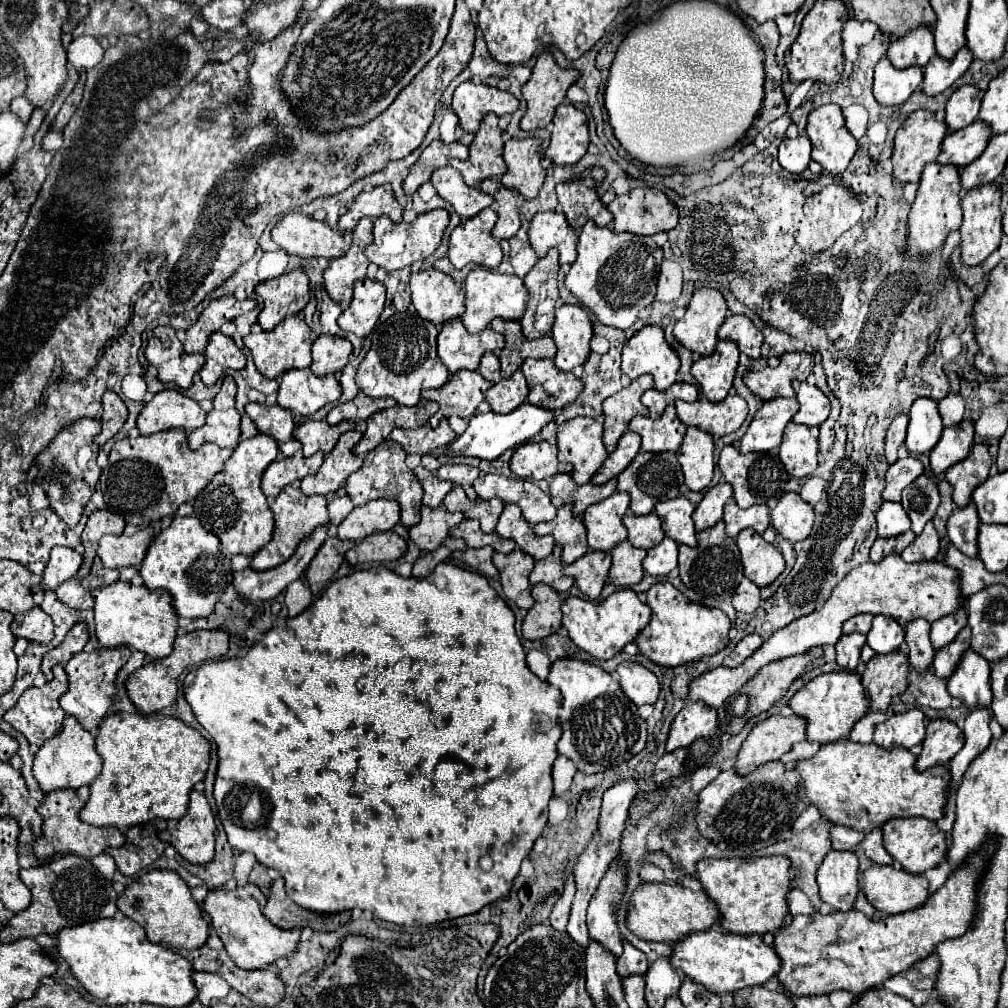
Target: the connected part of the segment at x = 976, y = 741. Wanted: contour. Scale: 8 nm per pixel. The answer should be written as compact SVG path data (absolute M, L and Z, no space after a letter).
M973 708L967 718L965 718L965 746L953 756L953 760L949 762L949 770L951 770L951 782L953 788L957 788L957 784L961 782L961 776L965 774L967 766L973 762L975 756L979 756L979 752L983 752L987 748L987 744L991 742L991 730L989 730L989 720L991 720L991 712L989 708Z

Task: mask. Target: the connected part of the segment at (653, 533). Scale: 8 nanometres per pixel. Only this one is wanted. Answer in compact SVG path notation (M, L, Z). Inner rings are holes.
M625 514L623 516L623 524L629 532L627 540L631 544L635 544L637 548L653 548L655 544L659 544L665 538L665 532L661 528L659 516L657 514L647 514L647 516L633 516L633 514Z

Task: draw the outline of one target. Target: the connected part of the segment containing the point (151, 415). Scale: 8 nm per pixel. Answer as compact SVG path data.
M161 390L147 402L137 418L137 428L143 436L167 428L181 428L191 432L205 424L205 410L191 398L177 390Z

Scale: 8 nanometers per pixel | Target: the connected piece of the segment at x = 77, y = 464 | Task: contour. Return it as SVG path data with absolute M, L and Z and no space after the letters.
M83 418L75 424L71 424L71 428L61 430L55 436L55 440L49 444L49 448L43 450L39 454L39 458L35 460L39 474L35 476L33 482L39 484L47 492L51 510L71 528L79 522L81 512L83 512L85 504L89 502L91 494L95 492L95 484L99 480L99 466L97 466L99 448L93 442L93 438L99 434L99 430L101 430L99 420Z

